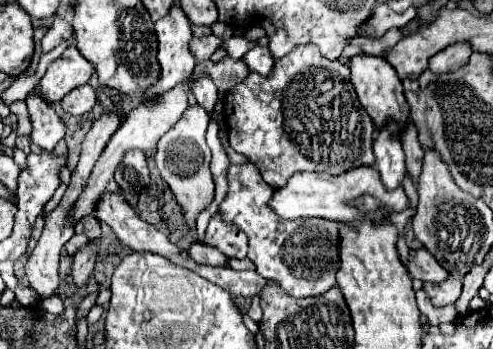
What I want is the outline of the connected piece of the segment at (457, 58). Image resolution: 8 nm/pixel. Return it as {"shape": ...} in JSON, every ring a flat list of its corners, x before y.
{"shape":[[454,43,450,47,446,47,444,51,436,53,432,59,430,59,430,65,428,69,436,75,440,73,452,73,460,67,464,67,468,63,468,57,472,55,472,49,468,43]]}

